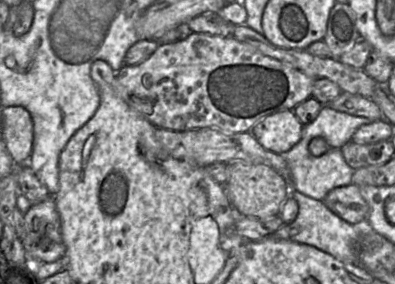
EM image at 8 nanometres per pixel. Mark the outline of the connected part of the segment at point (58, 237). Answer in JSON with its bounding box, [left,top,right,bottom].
[21,196,66,263]

